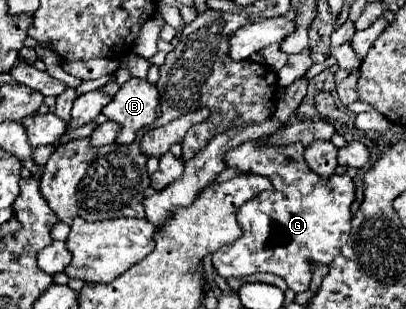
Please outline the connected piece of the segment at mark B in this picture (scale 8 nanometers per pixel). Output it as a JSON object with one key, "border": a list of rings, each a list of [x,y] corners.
{"border":[[[132,77],[130,81],[126,81],[120,91],[114,95],[114,99],[102,109],[102,113],[120,125],[120,133],[116,137],[116,143],[120,145],[130,145],[134,141],[134,135],[138,129],[150,125],[156,121],[156,111],[158,111],[158,105],[160,105],[160,95],[158,95],[158,89],[156,85],[150,85],[146,79],[136,79]]]}

